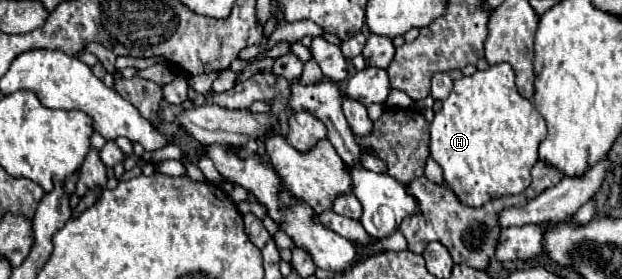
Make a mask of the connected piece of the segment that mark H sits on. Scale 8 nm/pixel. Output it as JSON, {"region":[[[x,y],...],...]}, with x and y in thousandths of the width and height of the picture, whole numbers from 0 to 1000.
{"region":[[[809,222],[732,287],[690,473],[693,566],[712,602],[719,667],[744,731],[767,746],[802,703],[838,695],[854,659],[854,602],[867,573],[863,530],[879,452],[860,373],[831,330],[828,258]]]}

